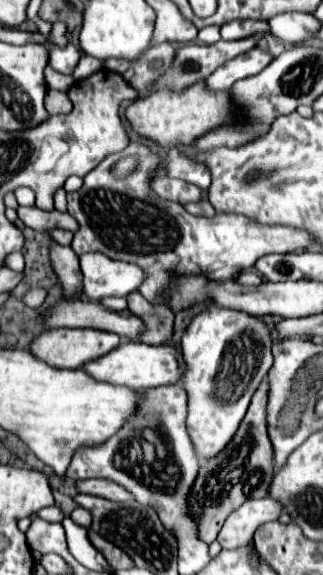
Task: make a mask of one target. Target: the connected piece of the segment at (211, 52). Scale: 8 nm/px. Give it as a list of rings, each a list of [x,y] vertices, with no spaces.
[[[259,32],[259,34],[247,36],[247,38],[241,38],[235,42],[219,40],[213,46],[205,46],[205,44],[179,46],[175,64],[167,70],[165,78],[159,82],[159,88],[161,86],[171,86],[177,90],[187,88],[187,86],[195,84],[197,80],[211,76],[211,72],[215,72],[227,60],[255,48],[259,44],[259,40],[267,34],[269,32]]]

